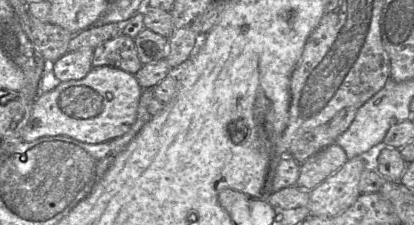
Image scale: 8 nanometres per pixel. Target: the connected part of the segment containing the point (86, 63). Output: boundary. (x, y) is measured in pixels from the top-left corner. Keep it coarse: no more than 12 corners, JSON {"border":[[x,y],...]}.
{"border":[[93,49],[67,52],[50,65],[60,82],[92,68]]}

